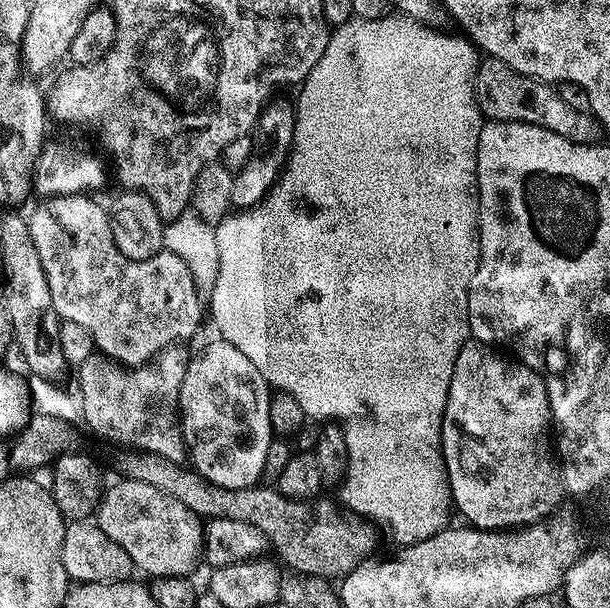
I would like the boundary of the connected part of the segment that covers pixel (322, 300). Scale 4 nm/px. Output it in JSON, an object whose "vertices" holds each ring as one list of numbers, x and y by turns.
{"vertices":[[404,16,379,20,354,17,345,22,330,37,327,52,323,52,319,64,311,68,300,87,301,99,295,102,297,123,293,149,289,151,281,179,265,198,244,212,230,213,216,226,203,221,195,212,186,212,165,227,164,249,187,264,198,290,213,290,211,322,213,318,221,333,218,335,235,344,235,348,259,368,274,391,282,390,295,396,306,419,336,420,345,431,349,473,339,487,341,502,346,507,341,506,360,519,382,522,401,548,435,536,450,525,451,499,445,457,441,455,441,425,451,376,455,372,455,356,459,356,470,337,467,292,481,255,477,239,477,149,483,125,483,115,477,106,479,51,468,37,461,37,452,38,445,30,434,30]]}

